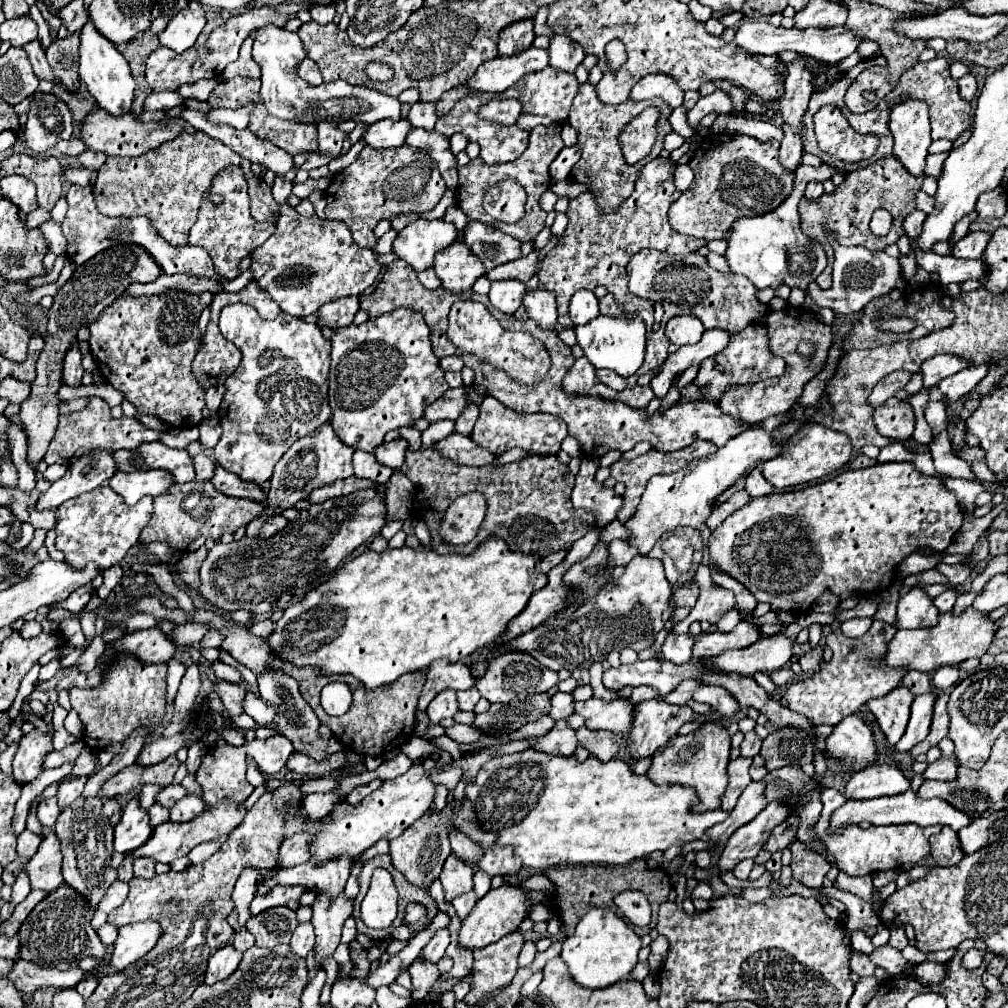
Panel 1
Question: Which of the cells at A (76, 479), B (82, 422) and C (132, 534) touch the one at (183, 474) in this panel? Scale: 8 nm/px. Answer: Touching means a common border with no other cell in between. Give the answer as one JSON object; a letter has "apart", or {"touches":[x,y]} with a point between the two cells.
{"A":{"touches":[113,461]},"B":{"touches":[137,446]},"C":"apart"}

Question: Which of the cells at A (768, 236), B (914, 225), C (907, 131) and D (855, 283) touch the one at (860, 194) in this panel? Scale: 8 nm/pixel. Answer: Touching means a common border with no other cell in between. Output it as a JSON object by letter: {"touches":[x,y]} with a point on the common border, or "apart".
{"A":{"touches":[799,222]},"B":{"touches":[904,218]},"C":{"touches":[905,168]},"D":{"touches":[832,272]}}

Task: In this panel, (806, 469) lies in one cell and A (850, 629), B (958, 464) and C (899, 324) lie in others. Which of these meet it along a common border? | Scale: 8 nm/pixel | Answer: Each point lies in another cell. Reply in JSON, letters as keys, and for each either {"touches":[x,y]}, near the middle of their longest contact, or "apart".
{"A":"apart","B":"apart","C":"apart"}

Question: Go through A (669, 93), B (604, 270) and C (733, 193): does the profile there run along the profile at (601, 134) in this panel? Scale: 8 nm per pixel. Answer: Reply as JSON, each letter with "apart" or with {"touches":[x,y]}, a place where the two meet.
{"A":{"touches":[663,101]},"B":{"touches":[629,194]},"C":"apart"}

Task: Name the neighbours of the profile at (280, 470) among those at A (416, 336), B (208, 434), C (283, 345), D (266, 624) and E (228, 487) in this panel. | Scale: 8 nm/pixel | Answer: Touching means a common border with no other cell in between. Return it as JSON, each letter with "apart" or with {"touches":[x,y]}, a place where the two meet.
{"A":{"touches":[339,438]},"B":"apart","C":{"touches":[291,445]},"D":"apart","E":{"touches":[267,495]}}

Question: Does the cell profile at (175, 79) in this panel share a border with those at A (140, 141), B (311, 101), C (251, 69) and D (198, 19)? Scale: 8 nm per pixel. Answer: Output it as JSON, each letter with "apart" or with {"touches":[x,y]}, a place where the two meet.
{"A":"apart","B":{"touches":[268,24]},"C":{"touches":[238,55]},"D":{"touches":[176,51]}}

